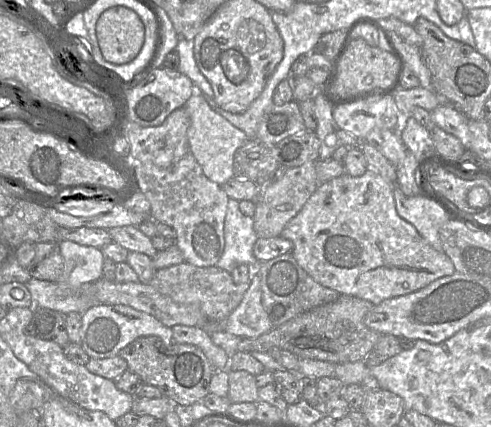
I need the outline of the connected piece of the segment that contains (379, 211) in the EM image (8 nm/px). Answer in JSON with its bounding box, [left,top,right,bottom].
[280,169,456,306]

